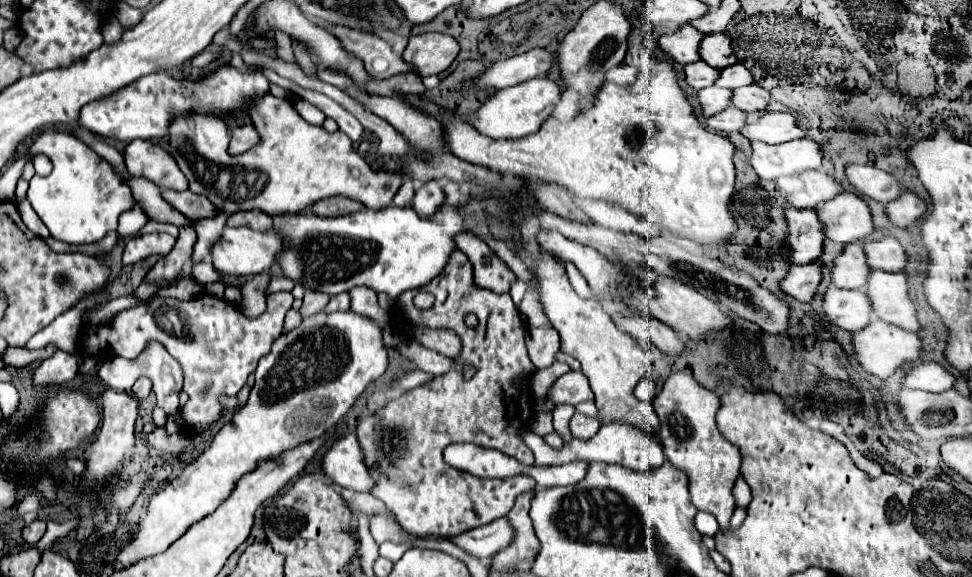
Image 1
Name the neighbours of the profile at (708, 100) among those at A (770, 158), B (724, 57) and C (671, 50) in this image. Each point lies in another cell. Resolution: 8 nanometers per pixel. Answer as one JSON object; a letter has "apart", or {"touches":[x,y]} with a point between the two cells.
{"A":"apart","B":"apart","C":"apart"}

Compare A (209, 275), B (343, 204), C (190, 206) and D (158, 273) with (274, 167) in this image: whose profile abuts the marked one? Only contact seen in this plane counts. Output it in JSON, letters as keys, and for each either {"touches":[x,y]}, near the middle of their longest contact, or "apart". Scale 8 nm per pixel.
{"A":{"touches":[199,262]},"B":{"touches":[338,195]},"C":{"touches":[209,217]},"D":{"touches":[195,242]}}

